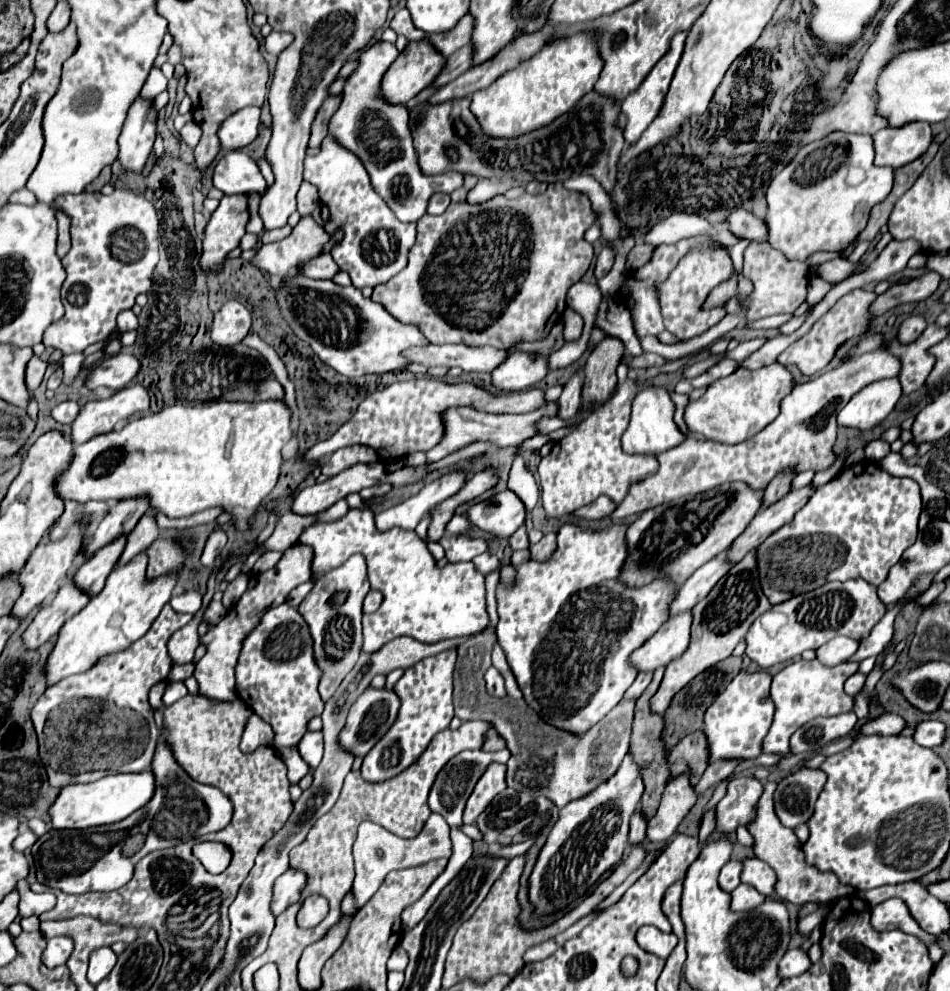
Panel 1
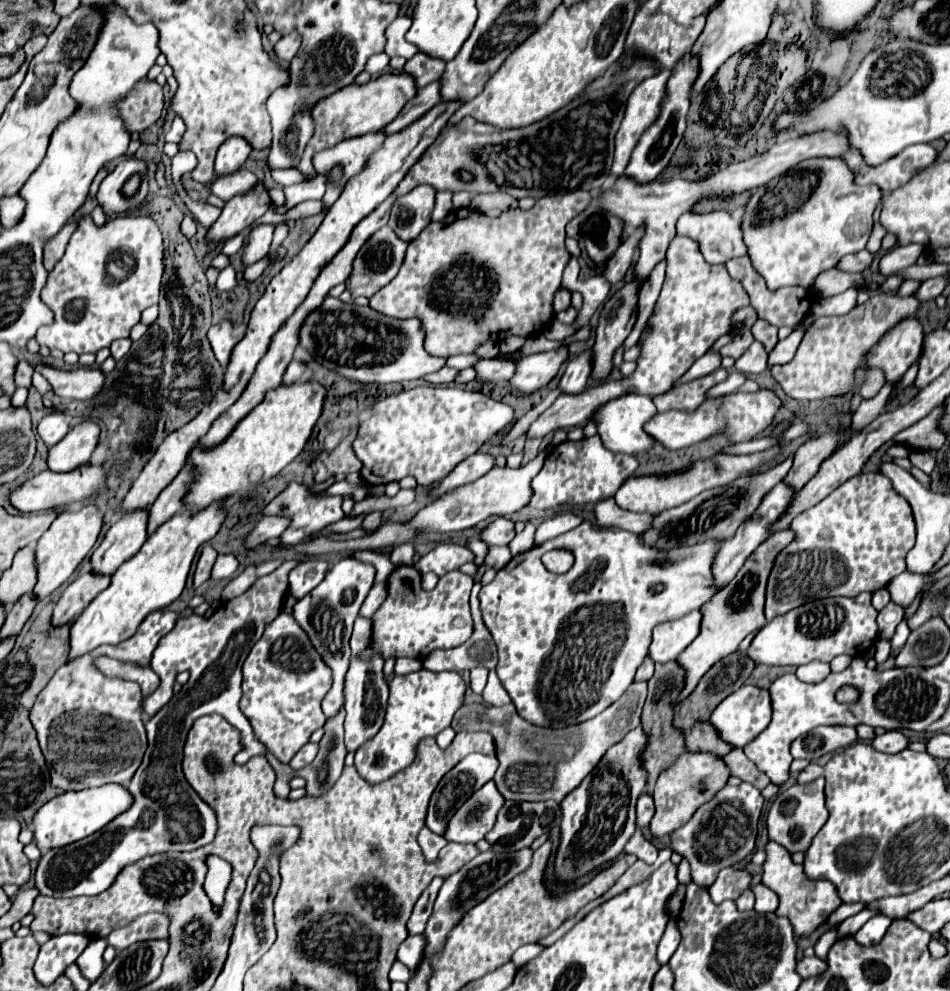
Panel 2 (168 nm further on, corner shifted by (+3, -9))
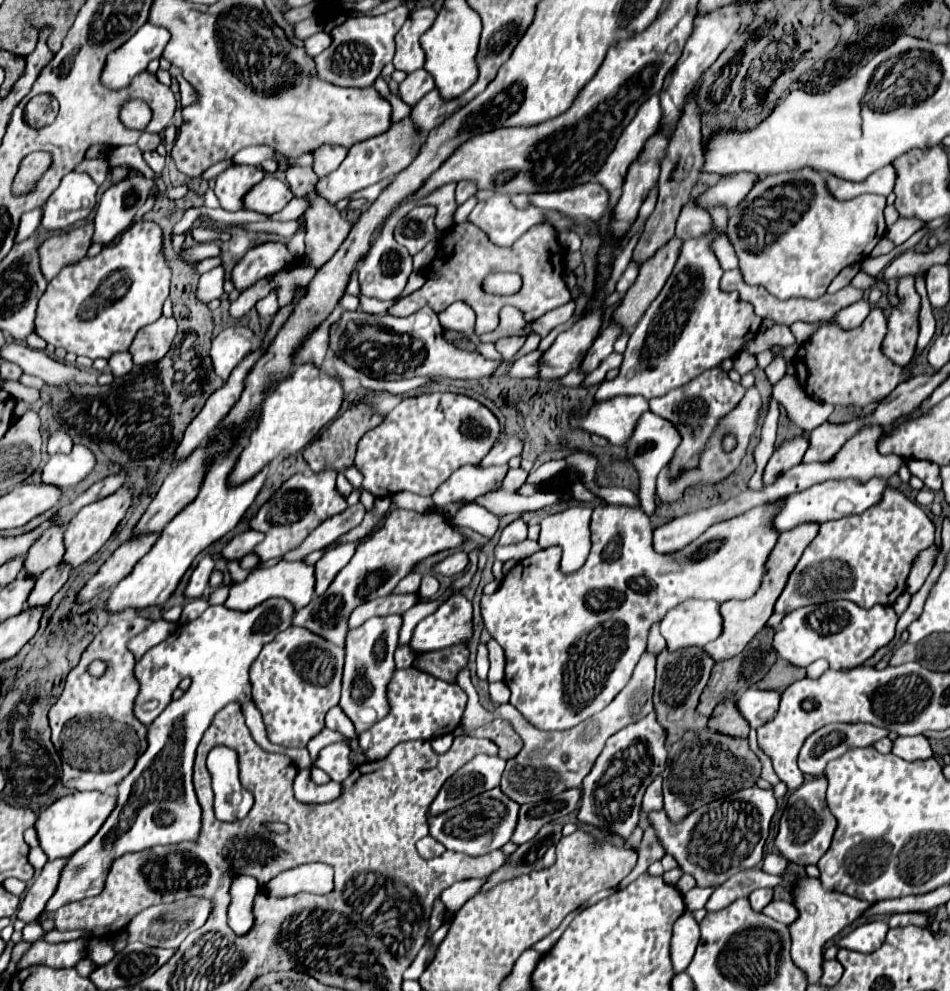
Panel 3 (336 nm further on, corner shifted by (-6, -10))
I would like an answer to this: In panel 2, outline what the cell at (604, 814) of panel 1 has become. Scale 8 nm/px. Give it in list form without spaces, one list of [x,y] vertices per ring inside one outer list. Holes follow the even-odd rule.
[[[640,726],[638,730],[628,732],[622,742],[608,750],[604,762],[600,762],[600,766],[596,766],[596,770],[560,804],[560,846],[554,858],[556,880],[564,880],[566,876],[568,880],[584,878],[624,852],[626,842],[636,830],[636,800],[646,784],[646,772],[640,764],[644,744],[646,734]]]

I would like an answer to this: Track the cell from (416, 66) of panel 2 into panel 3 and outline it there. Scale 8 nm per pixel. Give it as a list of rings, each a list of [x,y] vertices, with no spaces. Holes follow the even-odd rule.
[[[415,71],[409,73],[401,83],[399,83],[399,97],[413,107],[419,99],[423,99],[429,91],[433,89],[433,79],[429,79],[427,71]]]

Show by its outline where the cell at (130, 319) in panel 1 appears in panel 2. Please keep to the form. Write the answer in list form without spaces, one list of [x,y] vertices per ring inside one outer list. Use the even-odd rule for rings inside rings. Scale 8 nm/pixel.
[[[120,338],[120,340],[116,340],[116,342],[112,342],[112,346],[110,346],[110,352],[112,352],[112,356],[118,360],[120,356],[124,356],[128,350],[130,350],[130,346],[132,346],[132,340],[130,338]]]

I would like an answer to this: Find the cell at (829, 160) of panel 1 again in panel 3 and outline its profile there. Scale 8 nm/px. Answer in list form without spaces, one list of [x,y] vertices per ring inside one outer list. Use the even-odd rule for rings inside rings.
[[[801,169],[785,175],[773,175],[757,181],[747,197],[729,215],[727,237],[739,257],[739,269],[743,281],[749,285],[765,287],[777,299],[789,297],[821,297],[829,283],[841,269],[861,263],[879,239],[885,237],[883,221],[885,197],[861,195],[849,201],[837,201],[825,191],[825,181],[817,171]],[[757,219],[771,219],[771,227],[765,225],[765,245],[759,253],[749,251],[749,239],[755,231]],[[745,225],[751,227],[745,227]],[[779,227],[779,229],[777,229]],[[743,231],[743,233],[741,233]]]

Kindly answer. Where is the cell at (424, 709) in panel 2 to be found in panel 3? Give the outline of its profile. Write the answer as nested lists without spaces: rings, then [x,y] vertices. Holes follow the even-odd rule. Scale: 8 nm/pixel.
[[[415,667],[395,669],[387,685],[387,701],[389,701],[389,713],[359,735],[359,745],[369,761],[379,761],[387,757],[389,751],[403,741],[413,741],[413,739],[431,741],[435,737],[451,733],[459,725],[467,703],[461,687],[449,685]]]

